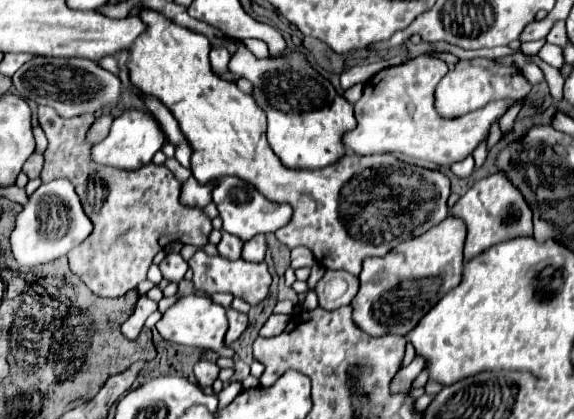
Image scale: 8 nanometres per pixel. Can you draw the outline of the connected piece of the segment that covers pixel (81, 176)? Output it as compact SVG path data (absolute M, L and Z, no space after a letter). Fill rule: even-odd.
M37 107L39 125L47 135L47 149L43 153L45 163L41 169L41 181L53 181L59 177L67 177L73 185L77 195L81 197L83 209L87 217L93 223L93 233L77 245L69 253L69 267L75 275L83 279L83 283L99 297L121 297L127 291L135 289L147 275L147 269L153 263L153 257L167 247L171 241L181 241L183 245L193 245L197 249L203 249L209 241L211 233L211 219L203 213L199 207L185 207L179 201L181 195L181 183L175 179L175 175L165 165L149 163L137 171L119 171L113 167L103 167L95 161L91 161L91 143L85 143L85 133L93 125L95 115L79 115L73 119L63 119L55 113L51 107Z

